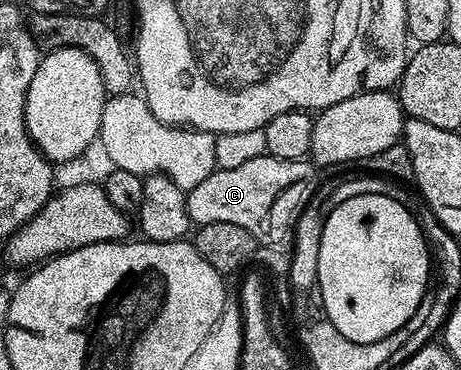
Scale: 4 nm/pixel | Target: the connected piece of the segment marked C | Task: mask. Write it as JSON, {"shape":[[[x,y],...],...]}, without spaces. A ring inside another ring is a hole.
{"shape":[[[266,153],[255,160],[247,160],[247,164],[239,168],[216,169],[203,184],[195,184],[195,188],[188,191],[185,207],[189,209],[189,221],[198,227],[226,221],[251,232],[258,243],[280,243],[281,237],[294,229],[297,217],[314,201],[316,172],[312,161],[279,160]]]}

